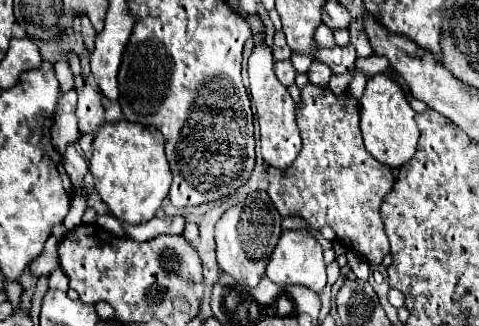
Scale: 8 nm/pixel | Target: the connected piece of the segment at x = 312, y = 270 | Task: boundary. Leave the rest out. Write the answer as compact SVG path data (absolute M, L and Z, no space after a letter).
M282 231L280 241L268 261L266 275L278 285L278 287L290 287L300 285L306 289L312 289L320 293L326 285L326 271L324 271L324 259L322 259L322 247L316 239L310 239L306 233L298 231Z

